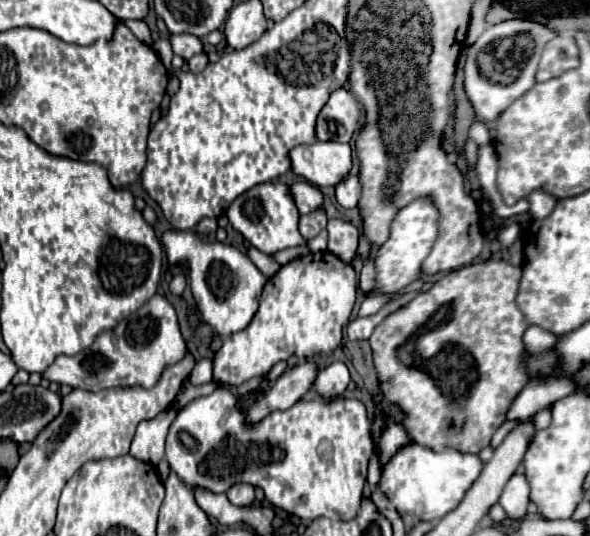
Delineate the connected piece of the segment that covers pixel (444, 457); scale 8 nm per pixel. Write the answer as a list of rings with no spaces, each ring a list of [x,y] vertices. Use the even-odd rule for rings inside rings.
[[[408,442],[398,448],[380,470],[378,490],[402,518],[412,516],[418,520],[440,520],[458,506],[462,494],[466,494],[466,490],[474,484],[474,478],[478,478],[482,470],[482,462],[476,454],[464,454],[454,448],[436,452],[420,446],[418,442]]]

